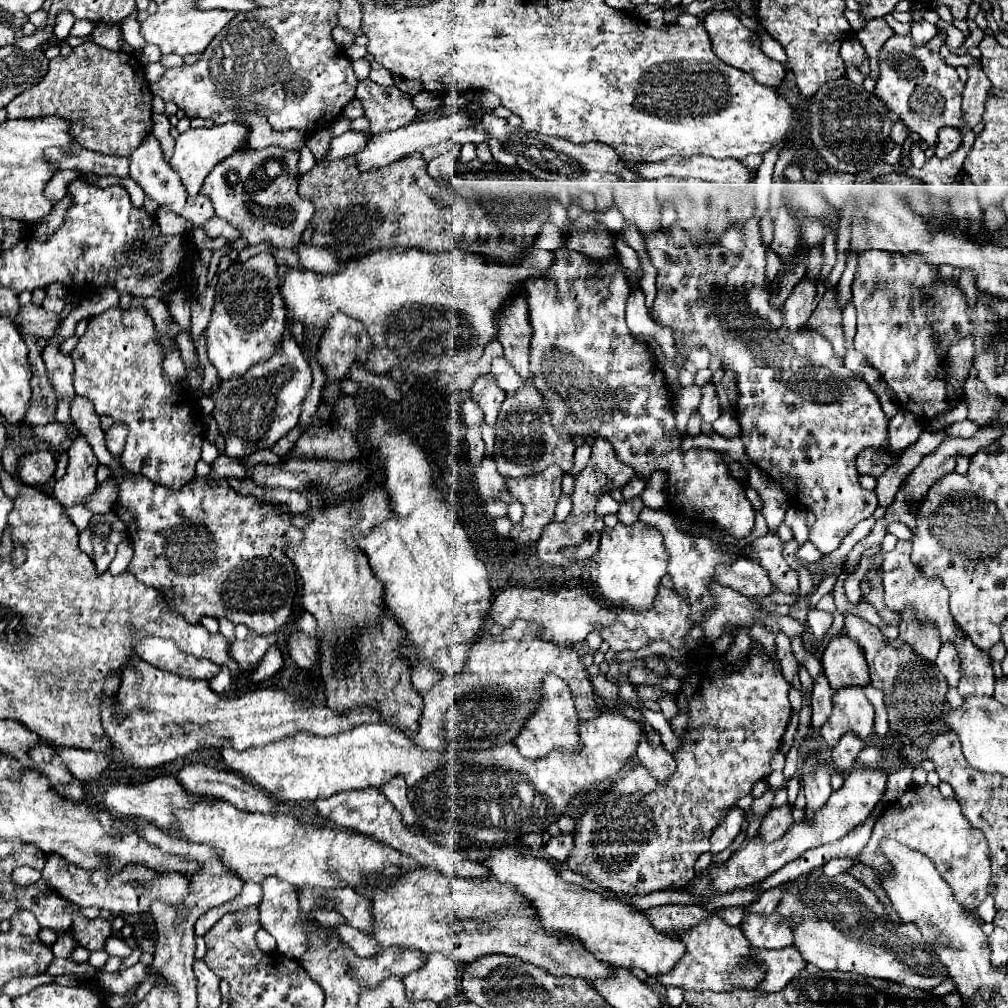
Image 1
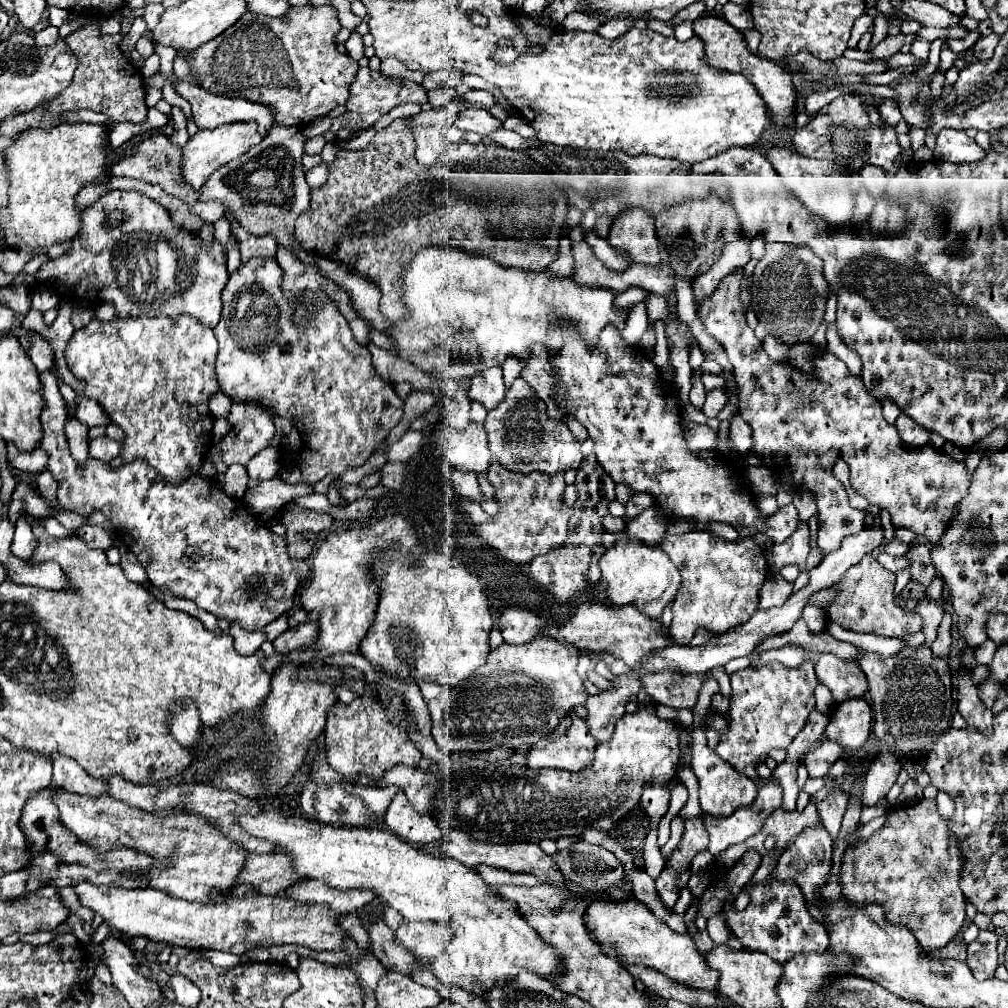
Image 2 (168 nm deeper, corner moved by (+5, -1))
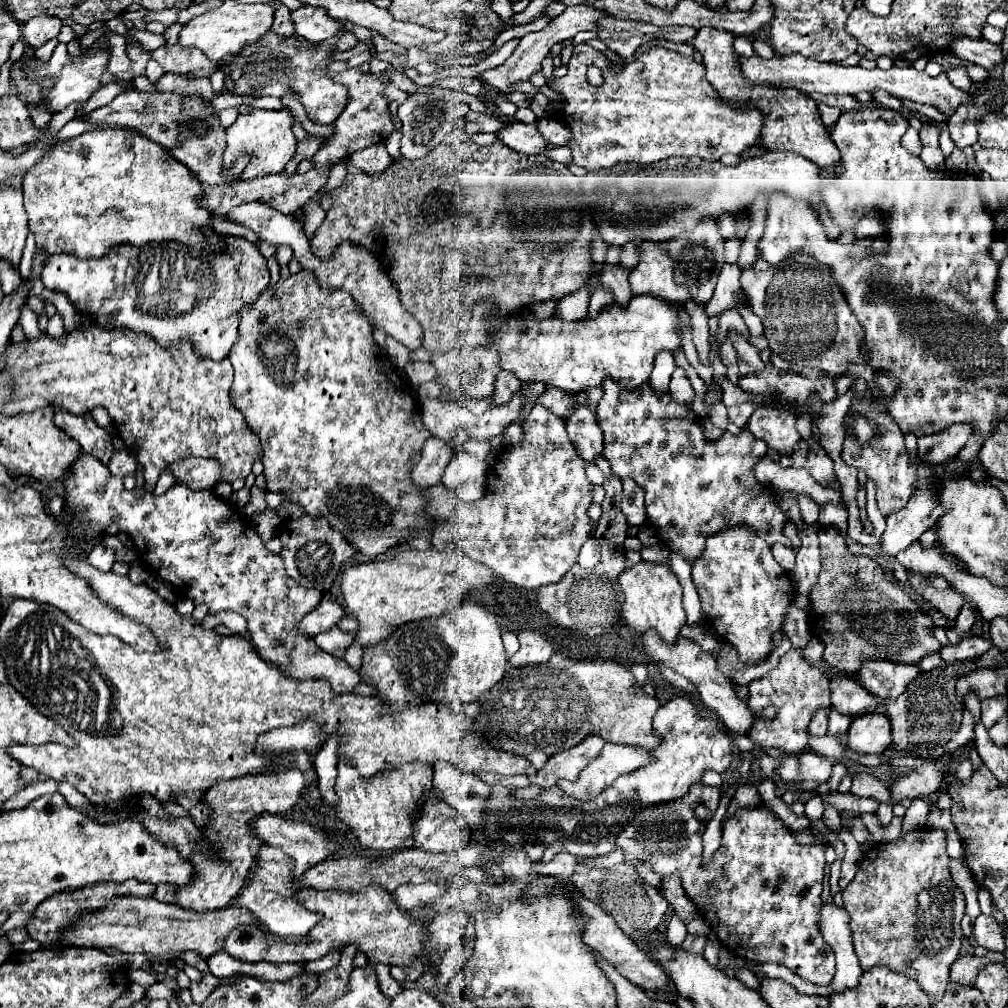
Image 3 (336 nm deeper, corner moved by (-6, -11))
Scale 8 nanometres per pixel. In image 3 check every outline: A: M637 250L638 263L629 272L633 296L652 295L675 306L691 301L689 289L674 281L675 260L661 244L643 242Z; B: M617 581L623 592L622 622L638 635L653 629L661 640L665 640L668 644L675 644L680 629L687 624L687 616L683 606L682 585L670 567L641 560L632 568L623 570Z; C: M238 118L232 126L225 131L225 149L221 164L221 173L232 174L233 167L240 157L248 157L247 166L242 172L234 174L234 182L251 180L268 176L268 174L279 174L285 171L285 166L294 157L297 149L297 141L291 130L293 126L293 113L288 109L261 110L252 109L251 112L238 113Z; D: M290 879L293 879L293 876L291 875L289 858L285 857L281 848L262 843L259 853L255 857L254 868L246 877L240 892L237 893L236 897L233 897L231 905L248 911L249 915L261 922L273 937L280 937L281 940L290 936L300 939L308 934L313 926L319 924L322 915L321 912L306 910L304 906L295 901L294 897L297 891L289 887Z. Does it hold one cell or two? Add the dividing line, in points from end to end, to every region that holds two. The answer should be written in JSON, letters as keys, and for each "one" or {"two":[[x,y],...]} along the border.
{"A":"one","B":"one","C":"one","D":"one"}

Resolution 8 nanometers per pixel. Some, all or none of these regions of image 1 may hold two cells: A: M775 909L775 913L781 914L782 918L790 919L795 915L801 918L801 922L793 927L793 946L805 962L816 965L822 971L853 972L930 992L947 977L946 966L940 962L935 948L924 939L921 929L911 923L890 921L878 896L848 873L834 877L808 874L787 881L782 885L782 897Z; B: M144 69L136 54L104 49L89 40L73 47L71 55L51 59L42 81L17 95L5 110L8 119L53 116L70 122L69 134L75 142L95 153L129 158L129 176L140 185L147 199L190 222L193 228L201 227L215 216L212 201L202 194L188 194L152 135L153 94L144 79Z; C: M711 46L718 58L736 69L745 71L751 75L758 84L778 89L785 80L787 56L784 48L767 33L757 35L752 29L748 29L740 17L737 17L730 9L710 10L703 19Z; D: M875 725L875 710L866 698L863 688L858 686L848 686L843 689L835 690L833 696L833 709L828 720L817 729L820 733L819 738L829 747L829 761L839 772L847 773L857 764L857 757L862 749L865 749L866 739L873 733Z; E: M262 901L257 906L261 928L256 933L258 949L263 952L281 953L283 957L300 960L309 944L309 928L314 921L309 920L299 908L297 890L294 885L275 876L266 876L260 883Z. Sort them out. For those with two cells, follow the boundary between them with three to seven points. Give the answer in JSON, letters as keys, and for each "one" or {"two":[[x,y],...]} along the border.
{"A":"one","B":{"two":[[150,133],[141,141],[129,157]]},"C":{"two":[[759,35],[760,47],[784,66]]},"D":{"two":[[863,740],[852,731],[847,731],[830,749]]},"E":{"two":[[261,928],[263,927],[273,937],[276,943],[276,950]]}}

